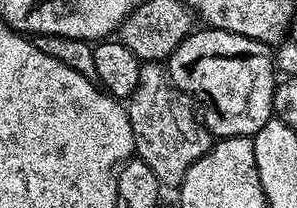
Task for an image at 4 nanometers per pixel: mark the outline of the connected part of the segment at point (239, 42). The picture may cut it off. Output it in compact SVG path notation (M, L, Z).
M200 27L184 38L174 54L167 57L165 72L179 92L200 92L216 108L216 112L202 113L201 116L202 123L216 137L253 138L265 122L273 119L277 69L272 49L259 40L220 28Z

